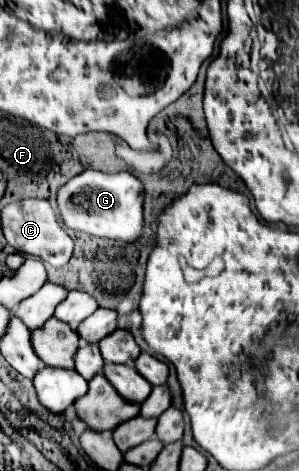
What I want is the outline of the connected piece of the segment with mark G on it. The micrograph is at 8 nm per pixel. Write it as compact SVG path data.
M83 170L57 190L57 208L67 228L87 232L99 238L133 242L141 236L143 228L143 186L129 174L105 174L97 170Z

